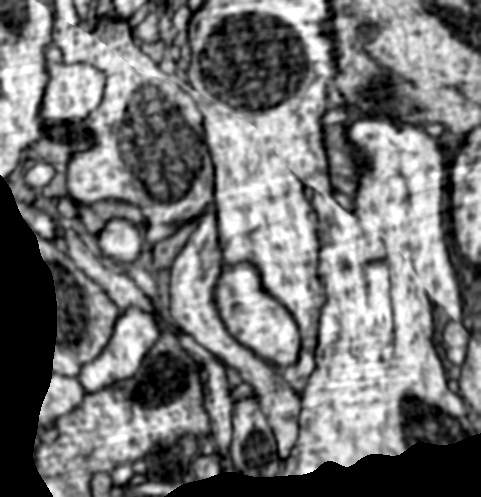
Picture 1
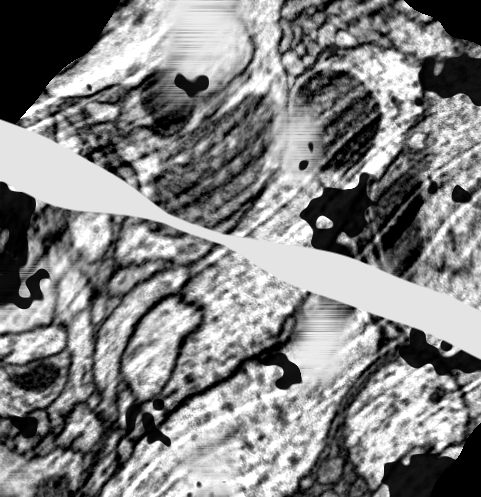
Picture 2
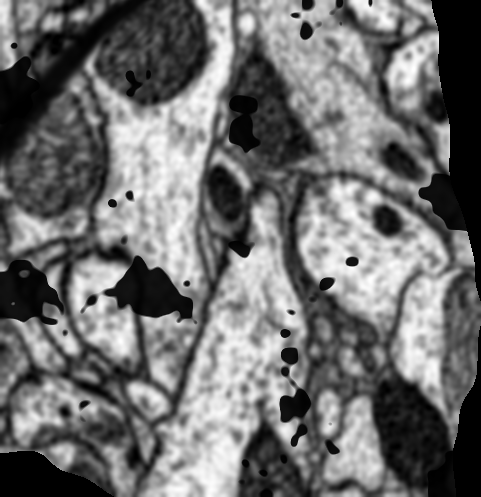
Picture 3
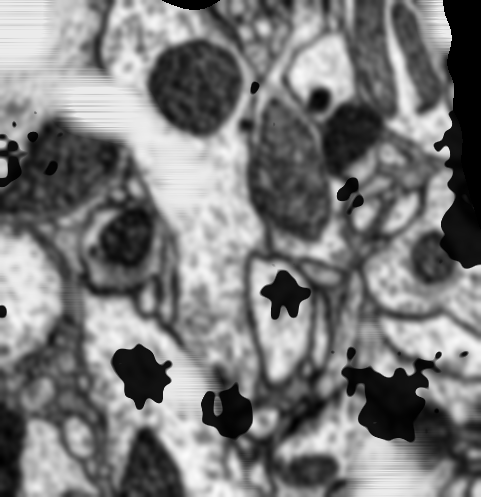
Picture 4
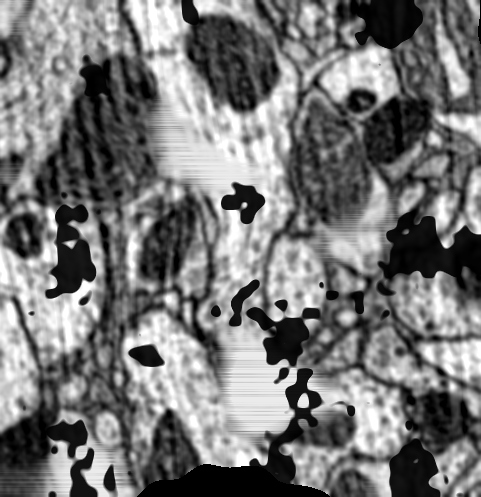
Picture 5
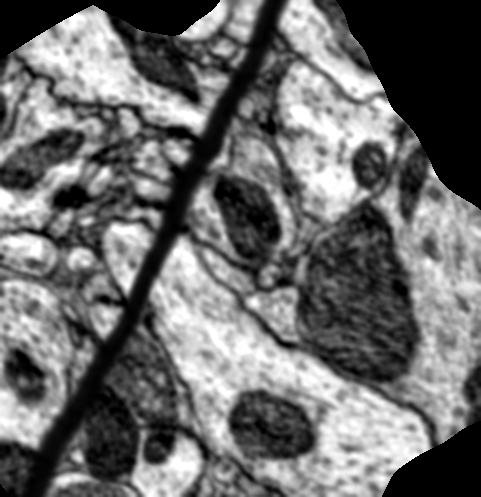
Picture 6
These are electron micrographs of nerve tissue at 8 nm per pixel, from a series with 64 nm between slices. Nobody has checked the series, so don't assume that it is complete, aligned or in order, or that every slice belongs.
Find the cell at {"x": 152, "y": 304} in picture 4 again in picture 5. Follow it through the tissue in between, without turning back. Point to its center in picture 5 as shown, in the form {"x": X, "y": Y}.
{"x": 172, "y": 300}

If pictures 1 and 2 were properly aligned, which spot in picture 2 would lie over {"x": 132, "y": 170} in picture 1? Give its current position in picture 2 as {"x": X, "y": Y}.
{"x": 167, "y": 170}

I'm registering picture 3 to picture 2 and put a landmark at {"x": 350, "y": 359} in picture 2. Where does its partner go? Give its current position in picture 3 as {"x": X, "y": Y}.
{"x": 268, "y": 223}

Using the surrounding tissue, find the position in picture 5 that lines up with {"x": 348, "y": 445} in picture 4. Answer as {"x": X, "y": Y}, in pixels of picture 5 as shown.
{"x": 359, "y": 414}

